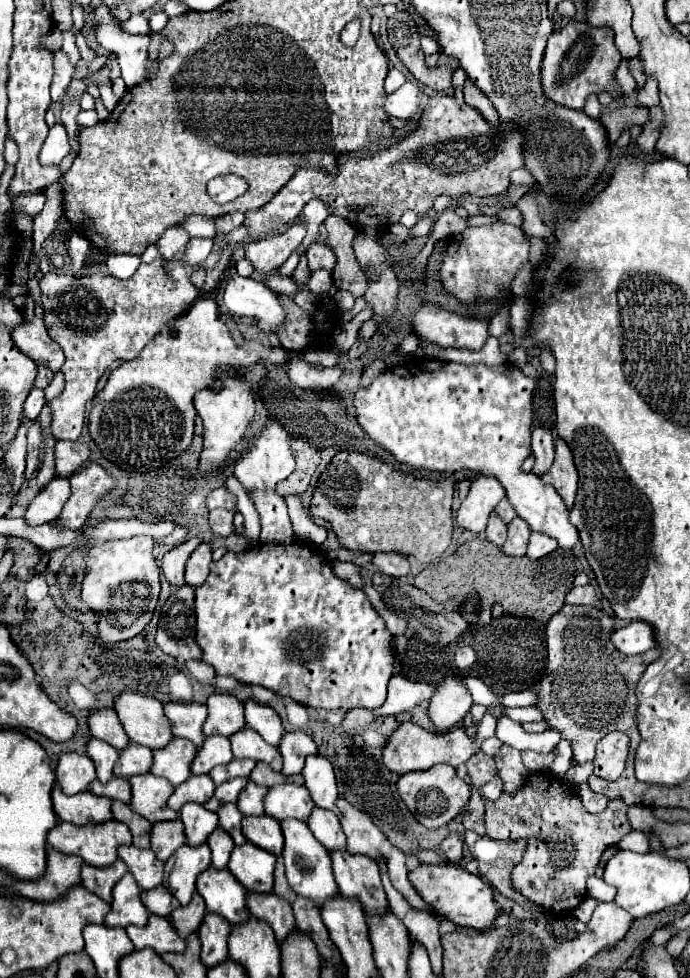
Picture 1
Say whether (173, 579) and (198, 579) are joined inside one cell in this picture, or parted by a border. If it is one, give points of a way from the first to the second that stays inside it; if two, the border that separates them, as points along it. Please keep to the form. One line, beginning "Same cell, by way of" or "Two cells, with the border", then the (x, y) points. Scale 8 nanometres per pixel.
Two cells, with the border (186, 584), (186, 563), (188, 562), (190, 555), (192, 555), (192, 553), (194, 552), (194, 549), (196, 549), (198, 545), (201, 545), (203, 543)

